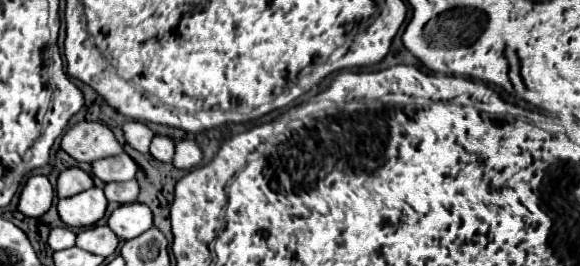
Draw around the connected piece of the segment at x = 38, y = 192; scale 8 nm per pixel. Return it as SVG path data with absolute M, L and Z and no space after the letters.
M33 175L27 179L21 195L19 195L19 205L17 211L23 213L25 217L43 217L51 203L53 203L55 191L53 185L49 183L49 179L45 175Z

